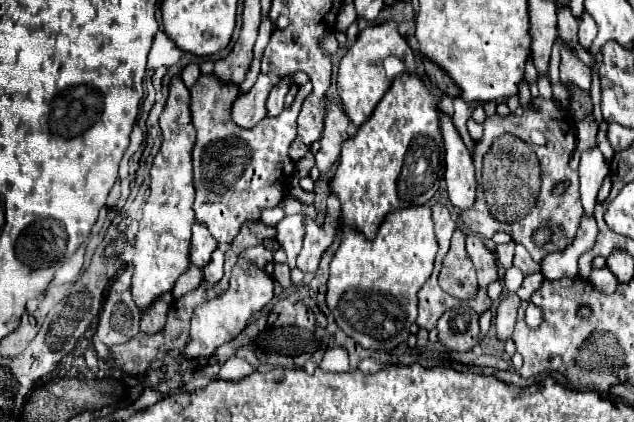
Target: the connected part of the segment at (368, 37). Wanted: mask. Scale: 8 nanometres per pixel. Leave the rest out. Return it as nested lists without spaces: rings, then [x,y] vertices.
[[[383,22],[383,24],[377,24],[377,26],[367,26],[365,30],[359,32],[355,44],[341,58],[339,76],[337,76],[339,96],[341,96],[341,102],[343,102],[343,108],[345,108],[347,116],[351,118],[351,122],[355,126],[361,126],[369,118],[369,114],[373,114],[375,106],[379,104],[379,100],[383,98],[383,94],[389,88],[389,80],[387,80],[387,76],[383,72],[383,66],[381,66],[385,56],[389,56],[389,54],[395,54],[395,56],[403,58],[405,70],[409,74],[417,74],[415,52],[411,50],[409,42],[399,34],[397,22]]]

